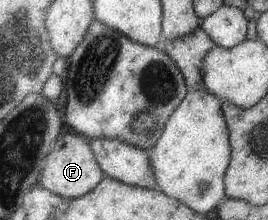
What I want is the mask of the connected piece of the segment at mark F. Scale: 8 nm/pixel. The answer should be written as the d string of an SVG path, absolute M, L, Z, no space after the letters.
M66 128L45 156L37 185L63 198L76 199L95 188L104 176L90 149L89 139Z

